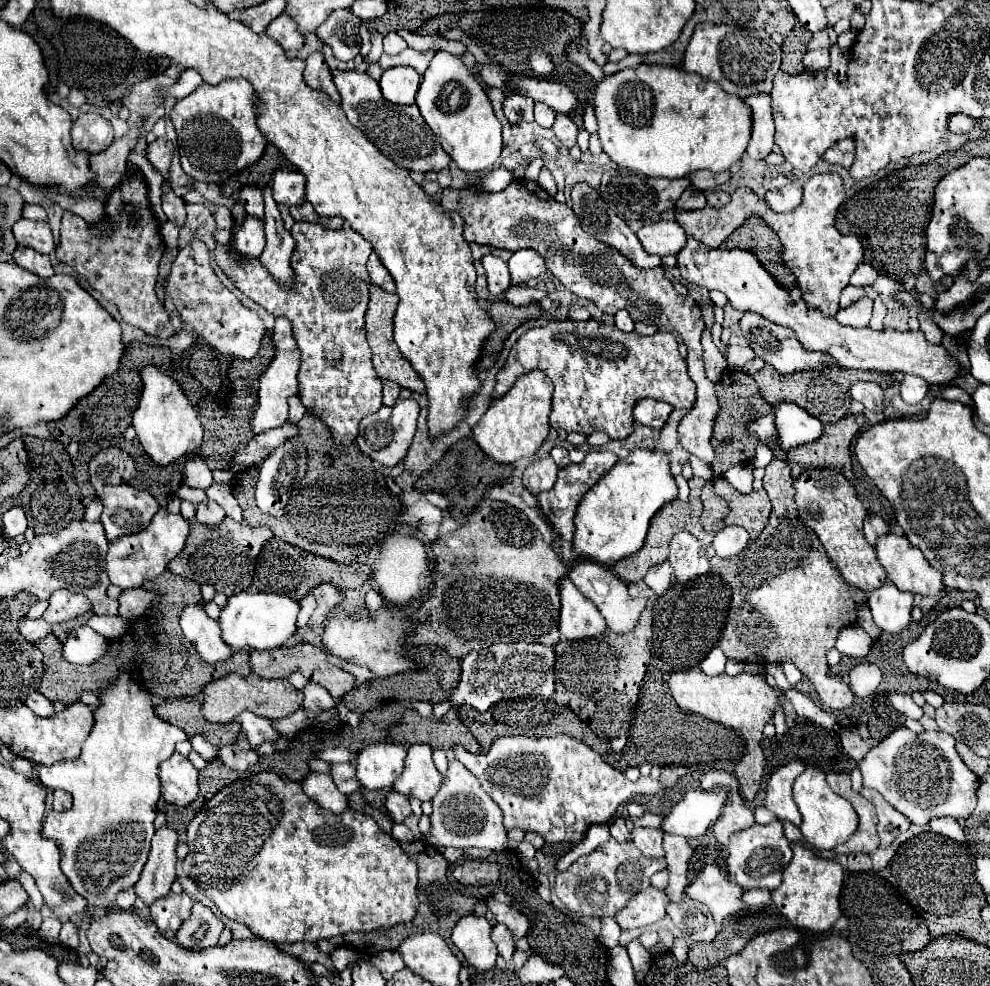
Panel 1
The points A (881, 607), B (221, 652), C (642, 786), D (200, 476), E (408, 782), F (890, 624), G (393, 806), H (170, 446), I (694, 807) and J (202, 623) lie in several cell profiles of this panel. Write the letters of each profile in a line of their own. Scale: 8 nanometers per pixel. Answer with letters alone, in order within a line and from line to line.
A F
B J
C
D
E
G
H
I

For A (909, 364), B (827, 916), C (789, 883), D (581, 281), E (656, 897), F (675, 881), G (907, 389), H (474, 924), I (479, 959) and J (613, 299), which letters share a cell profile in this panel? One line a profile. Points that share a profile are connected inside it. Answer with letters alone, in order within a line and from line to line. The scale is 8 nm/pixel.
A
B C
D J
E
F
G
H I

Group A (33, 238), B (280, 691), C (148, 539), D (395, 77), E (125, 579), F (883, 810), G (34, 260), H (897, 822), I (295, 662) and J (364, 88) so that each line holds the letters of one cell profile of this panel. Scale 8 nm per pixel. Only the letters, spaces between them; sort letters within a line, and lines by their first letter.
A
B
C E
D
F H
G
I
J

